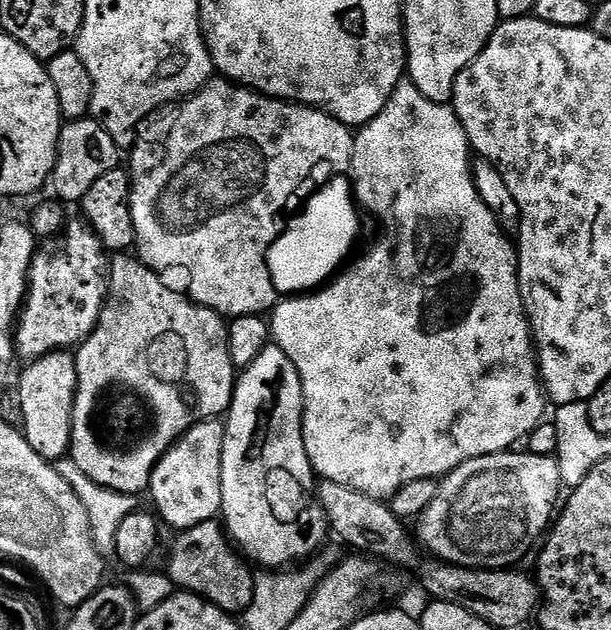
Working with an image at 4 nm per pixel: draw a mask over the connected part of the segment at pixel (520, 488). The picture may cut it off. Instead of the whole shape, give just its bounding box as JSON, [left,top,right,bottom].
[416,450,562,569]

